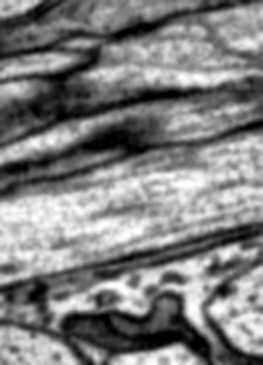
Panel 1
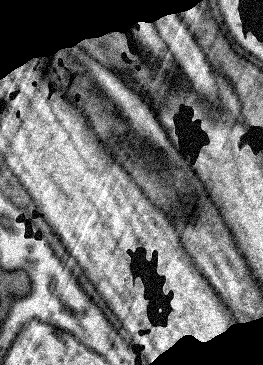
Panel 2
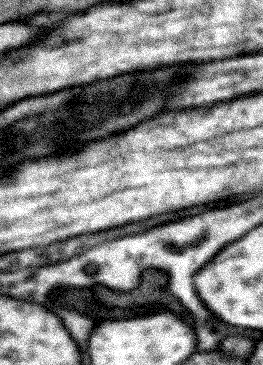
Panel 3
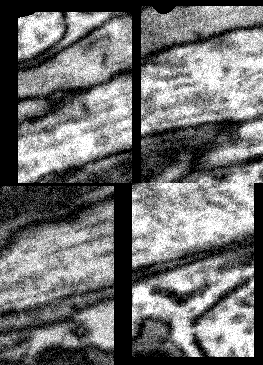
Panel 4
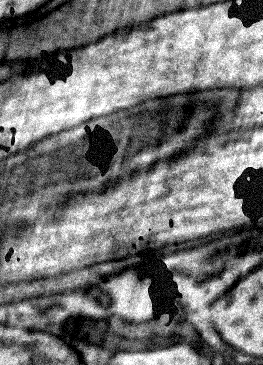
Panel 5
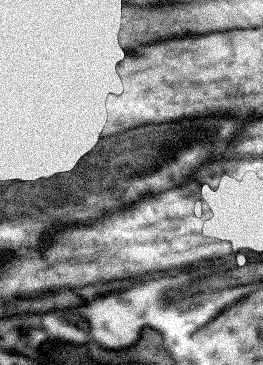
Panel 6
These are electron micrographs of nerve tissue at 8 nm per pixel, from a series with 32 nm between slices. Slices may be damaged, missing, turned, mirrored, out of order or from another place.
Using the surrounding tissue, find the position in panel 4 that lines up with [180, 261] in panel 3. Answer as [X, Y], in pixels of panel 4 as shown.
[180, 310]

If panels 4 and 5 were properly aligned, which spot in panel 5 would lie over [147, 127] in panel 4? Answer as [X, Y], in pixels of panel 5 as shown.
[148, 94]

